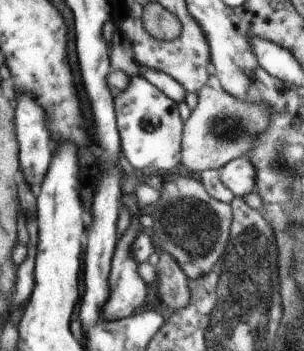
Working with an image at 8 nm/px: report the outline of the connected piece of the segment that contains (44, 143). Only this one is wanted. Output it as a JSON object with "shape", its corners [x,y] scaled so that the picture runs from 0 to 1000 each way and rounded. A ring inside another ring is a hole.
{"shape":[[[59,276],[59,402],[72,413],[72,493],[99,527],[138,527],[178,447],[145,311],[99,276]]]}

